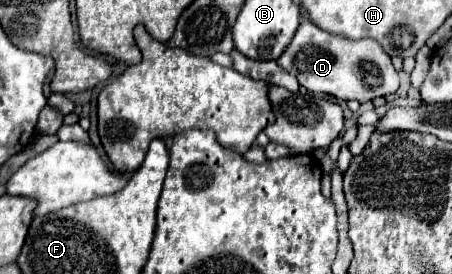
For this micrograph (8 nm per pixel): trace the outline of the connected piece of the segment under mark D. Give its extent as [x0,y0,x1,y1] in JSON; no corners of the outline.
[277,18,399,104]

